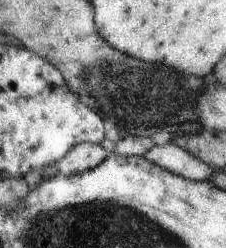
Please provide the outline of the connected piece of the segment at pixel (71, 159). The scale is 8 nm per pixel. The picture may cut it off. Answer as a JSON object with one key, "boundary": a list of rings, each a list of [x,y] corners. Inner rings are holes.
{"boundary":[[[82,142],[67,151],[57,162],[60,173],[65,176],[81,174],[95,168],[107,158],[108,152],[97,143]]]}

